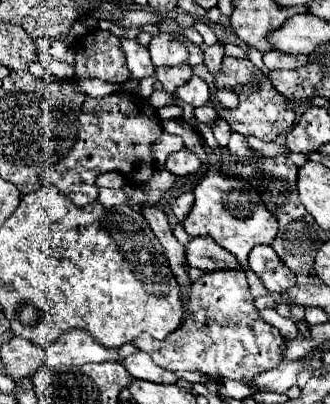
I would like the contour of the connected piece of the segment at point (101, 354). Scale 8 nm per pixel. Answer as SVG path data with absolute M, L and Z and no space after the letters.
M67 330L59 342L47 348L45 364L50 368L68 369L83 366L87 362L121 362L117 350L101 346L87 330Z

